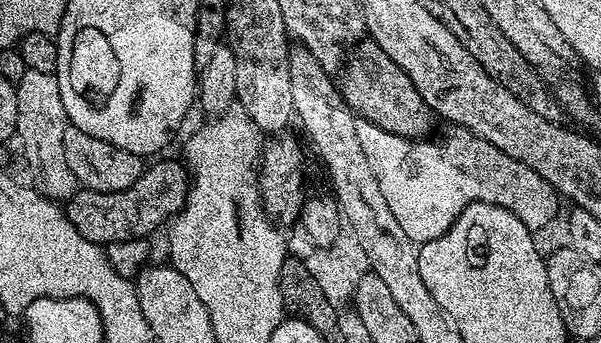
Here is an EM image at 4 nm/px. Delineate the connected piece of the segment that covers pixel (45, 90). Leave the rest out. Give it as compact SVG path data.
M27 69L24 79L16 82L16 103L16 141L22 144L27 167L38 169L37 192L47 201L69 201L80 186L72 167L68 167L68 159L64 159L64 131L68 122L57 76Z

